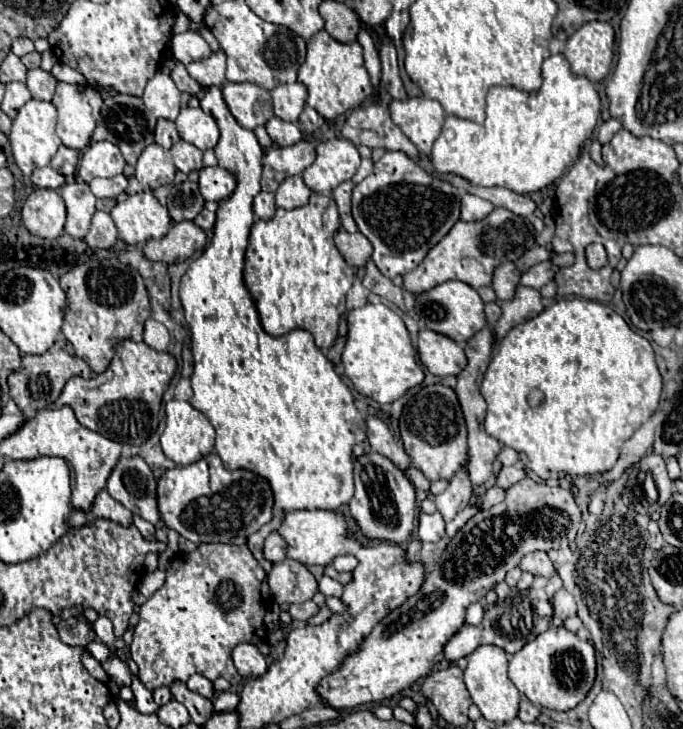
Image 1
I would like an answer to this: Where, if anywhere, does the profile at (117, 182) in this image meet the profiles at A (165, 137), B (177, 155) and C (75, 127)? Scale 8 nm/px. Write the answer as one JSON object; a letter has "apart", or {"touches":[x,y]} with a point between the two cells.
{"A":"apart","B":"apart","C":"apart"}

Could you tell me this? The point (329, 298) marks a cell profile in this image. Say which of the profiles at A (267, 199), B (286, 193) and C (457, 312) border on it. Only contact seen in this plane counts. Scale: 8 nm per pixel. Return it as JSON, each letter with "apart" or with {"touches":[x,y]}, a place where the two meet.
{"A":{"touches":[269,218]},"B":{"touches":[297,206]},"C":"apart"}

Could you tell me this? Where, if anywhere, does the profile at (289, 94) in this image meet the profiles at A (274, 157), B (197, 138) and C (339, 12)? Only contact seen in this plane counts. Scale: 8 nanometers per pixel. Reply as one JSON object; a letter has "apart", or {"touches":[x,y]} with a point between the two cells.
{"A":"apart","B":"apart","C":"apart"}

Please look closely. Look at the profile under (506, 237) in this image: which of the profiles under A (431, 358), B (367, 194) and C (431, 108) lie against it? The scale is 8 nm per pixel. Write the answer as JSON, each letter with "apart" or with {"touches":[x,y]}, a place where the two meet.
{"A":"apart","B":{"touches":[431,248]},"C":"apart"}

